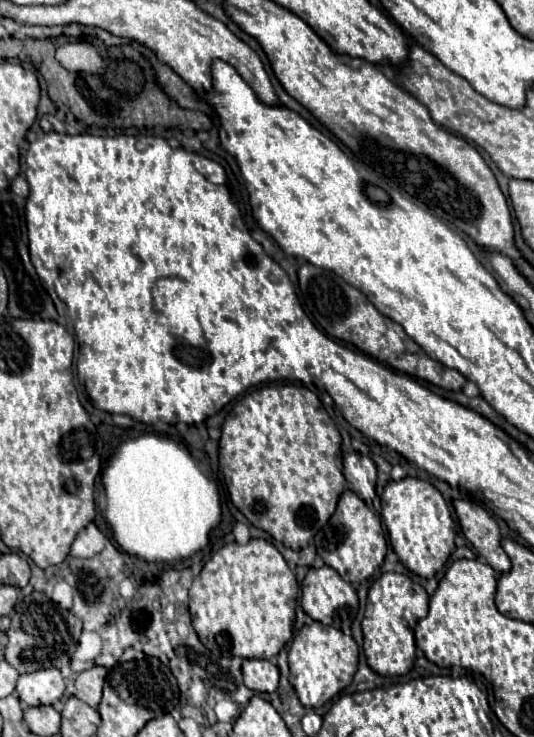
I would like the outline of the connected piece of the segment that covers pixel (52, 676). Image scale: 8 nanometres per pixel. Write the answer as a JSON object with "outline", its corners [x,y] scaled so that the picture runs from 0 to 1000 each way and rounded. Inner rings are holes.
{"outline":[[[105,905],[37,916],[30,940],[49,957],[101,957],[120,940],[120,921]]]}

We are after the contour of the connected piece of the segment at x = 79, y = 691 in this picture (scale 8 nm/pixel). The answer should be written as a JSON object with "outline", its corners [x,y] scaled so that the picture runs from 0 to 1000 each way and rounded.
{"outline":[[[169,905],[154,913],[146,913],[142,919],[142,946],[157,954],[165,954],[169,959],[184,959],[187,957],[187,948],[191,948],[191,929],[195,929],[195,921],[199,921],[199,913],[202,908],[199,905]]]}

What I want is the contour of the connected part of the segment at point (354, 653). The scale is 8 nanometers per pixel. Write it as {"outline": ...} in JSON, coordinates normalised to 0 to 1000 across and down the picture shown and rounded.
{"outline":[[[588,843],[584,848],[569,848],[551,864],[539,883],[539,900],[547,913],[543,927],[554,935],[562,954],[569,959],[603,959],[659,927],[670,905],[670,875],[637,853]]]}

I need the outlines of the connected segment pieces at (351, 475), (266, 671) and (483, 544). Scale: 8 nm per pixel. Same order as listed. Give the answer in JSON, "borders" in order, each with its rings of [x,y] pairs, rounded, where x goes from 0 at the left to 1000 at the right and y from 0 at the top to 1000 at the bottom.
{"borders":[[[[670,613],[642,617],[642,643],[652,661],[685,682],[704,674],[706,635],[689,619]]],[[[461,894],[453,900],[457,929],[479,940],[513,940],[521,935],[521,905],[491,894]]],[[[850,677],[850,691],[861,707],[865,723],[888,739],[888,745],[903,756],[910,756],[914,767],[921,767],[929,777],[955,775],[955,758],[936,739],[940,726],[925,701],[906,688],[899,688],[880,677]]]]}

